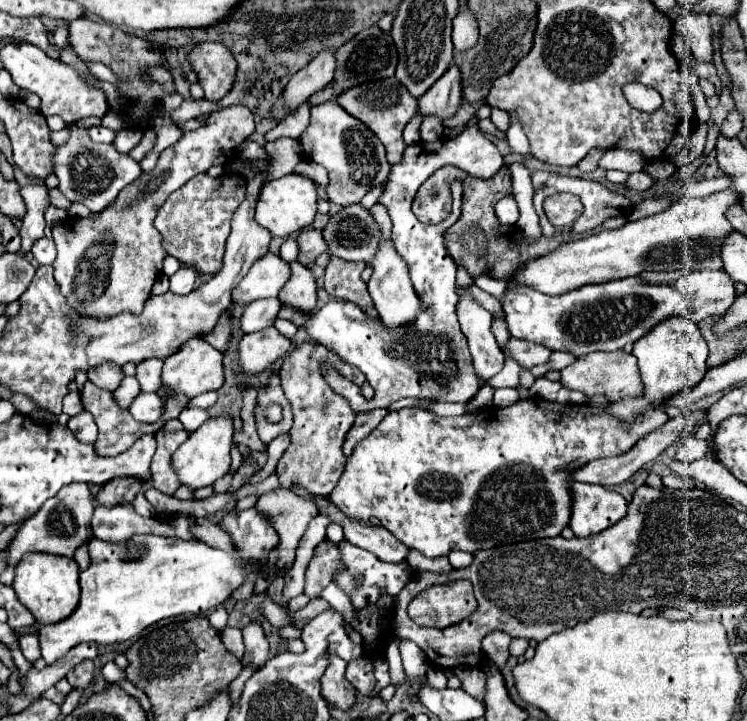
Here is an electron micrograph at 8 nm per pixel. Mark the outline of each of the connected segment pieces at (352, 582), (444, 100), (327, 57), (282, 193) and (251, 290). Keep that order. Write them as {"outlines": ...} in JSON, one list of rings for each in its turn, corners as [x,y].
{"outlines":[[[[339,541],[339,553],[341,553],[341,565],[335,573],[333,573],[333,583],[337,583],[349,597],[351,603],[357,609],[363,609],[371,603],[375,603],[379,599],[381,593],[389,593],[389,595],[397,595],[397,591],[401,591],[401,587],[405,587],[405,583],[411,577],[411,567],[407,563],[385,563],[381,559],[377,559],[373,553],[351,545],[349,541]]],[[[453,63],[441,79],[419,99],[421,115],[437,115],[441,119],[451,117],[463,101],[463,79],[461,69]]],[[[329,47],[319,51],[319,55],[311,63],[307,63],[301,71],[297,71],[297,75],[291,77],[291,81],[285,87],[285,101],[291,111],[333,81],[337,67],[335,53],[337,51]]],[[[291,173],[281,179],[273,179],[273,181],[263,183],[261,195],[257,199],[255,221],[261,227],[269,229],[271,235],[285,237],[285,235],[291,235],[299,229],[305,229],[311,225],[315,215],[317,215],[317,191],[315,191],[315,183],[311,179],[297,175],[297,173]]],[[[269,251],[253,263],[249,273],[231,291],[231,305],[247,305],[255,299],[277,297],[285,279],[289,279],[289,265]]]]}

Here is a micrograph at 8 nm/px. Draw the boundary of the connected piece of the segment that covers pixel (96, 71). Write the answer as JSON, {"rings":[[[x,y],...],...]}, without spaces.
{"rings":[[[87,63],[87,67],[89,67],[91,73],[93,73],[95,77],[99,77],[99,79],[105,79],[105,81],[109,81],[109,83],[117,83],[117,81],[119,81],[117,75],[115,75],[109,67],[105,67],[105,65],[101,65],[101,63]]]}

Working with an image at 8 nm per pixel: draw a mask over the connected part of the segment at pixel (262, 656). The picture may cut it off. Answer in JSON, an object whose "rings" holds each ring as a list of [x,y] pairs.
{"rings":[[[249,623],[243,627],[243,641],[245,641],[245,659],[243,665],[253,665],[261,669],[269,659],[269,643],[259,623]]]}

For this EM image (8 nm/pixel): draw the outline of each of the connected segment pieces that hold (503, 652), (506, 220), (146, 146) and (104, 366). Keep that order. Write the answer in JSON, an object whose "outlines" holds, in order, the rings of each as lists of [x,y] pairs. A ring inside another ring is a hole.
{"outlines":[[[[491,631],[483,639],[483,651],[491,661],[497,663],[497,667],[503,667],[509,657],[509,641],[511,635],[505,631]]],[[[507,195],[505,199],[501,199],[495,207],[497,211],[497,217],[503,225],[515,225],[517,219],[519,219],[519,209],[517,209],[517,203],[513,199],[513,195]]],[[[149,129],[149,131],[145,131],[143,133],[143,139],[141,139],[141,143],[131,151],[131,155],[133,155],[133,159],[137,159],[137,161],[141,161],[153,147],[155,147],[155,141],[157,141],[157,135],[155,135],[155,131],[153,129]]],[[[103,361],[101,365],[97,367],[91,367],[87,371],[87,377],[89,381],[93,381],[97,387],[103,387],[103,389],[109,389],[109,391],[115,391],[123,379],[123,371],[119,365],[111,363],[111,361]]]]}

